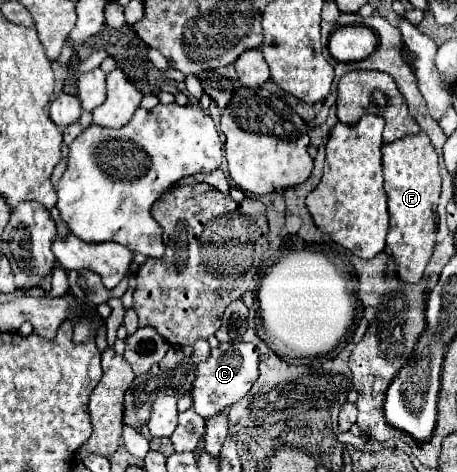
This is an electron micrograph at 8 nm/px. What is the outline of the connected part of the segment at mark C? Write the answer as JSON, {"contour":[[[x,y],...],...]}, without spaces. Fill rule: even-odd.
{"contour":[[[246,342],[218,344],[216,348],[210,350],[208,360],[196,366],[196,380],[190,392],[194,398],[194,410],[206,420],[224,412],[250,392],[256,378],[258,378],[258,348],[254,344]]]}

